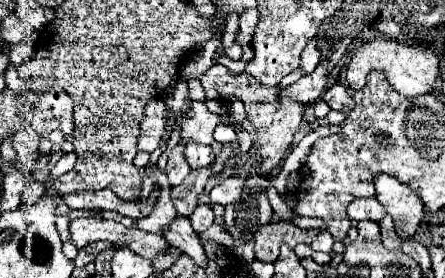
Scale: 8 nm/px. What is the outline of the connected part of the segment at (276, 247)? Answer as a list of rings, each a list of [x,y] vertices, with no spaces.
[[[268,222],[254,234],[256,260],[274,262],[282,244],[288,244],[290,248],[296,244],[310,244],[316,234],[318,230],[302,230],[290,222]]]

